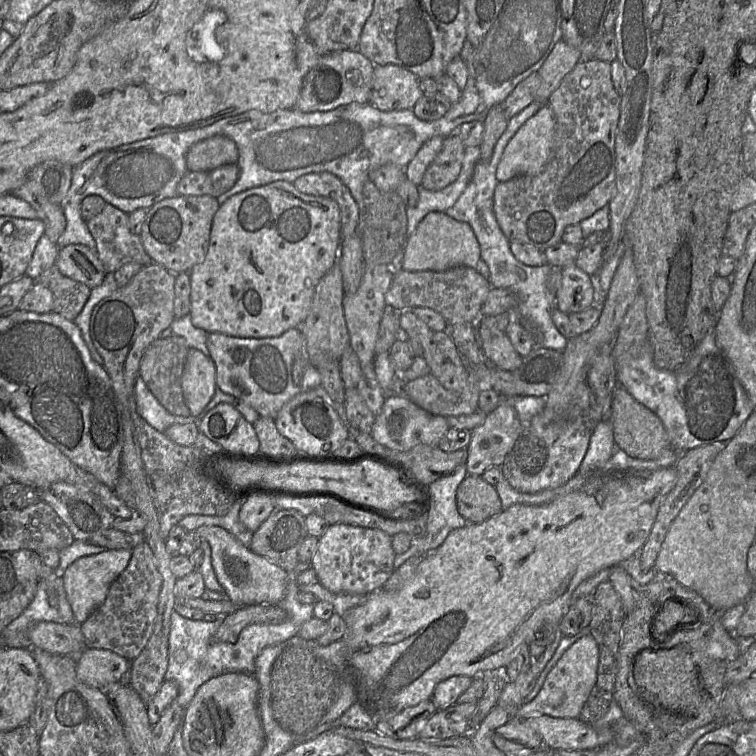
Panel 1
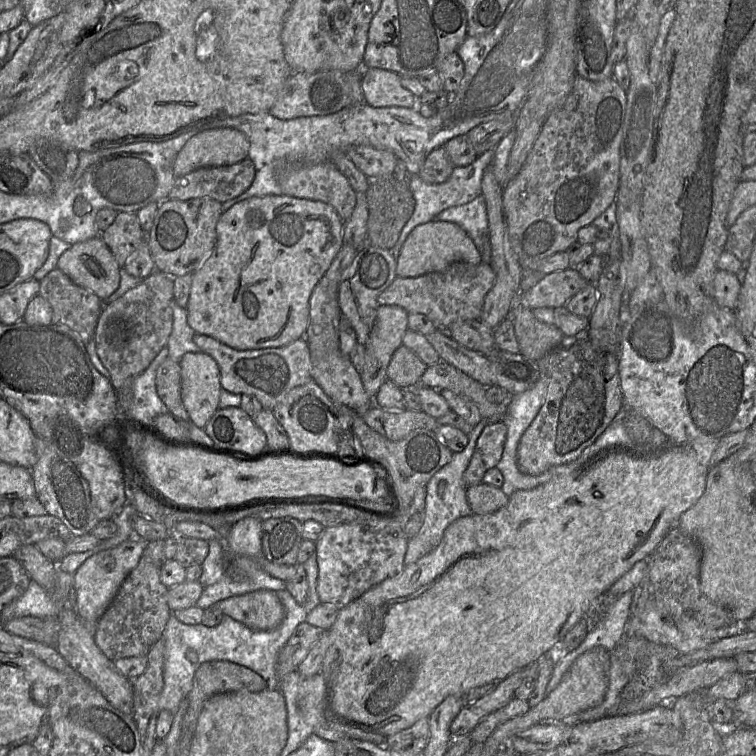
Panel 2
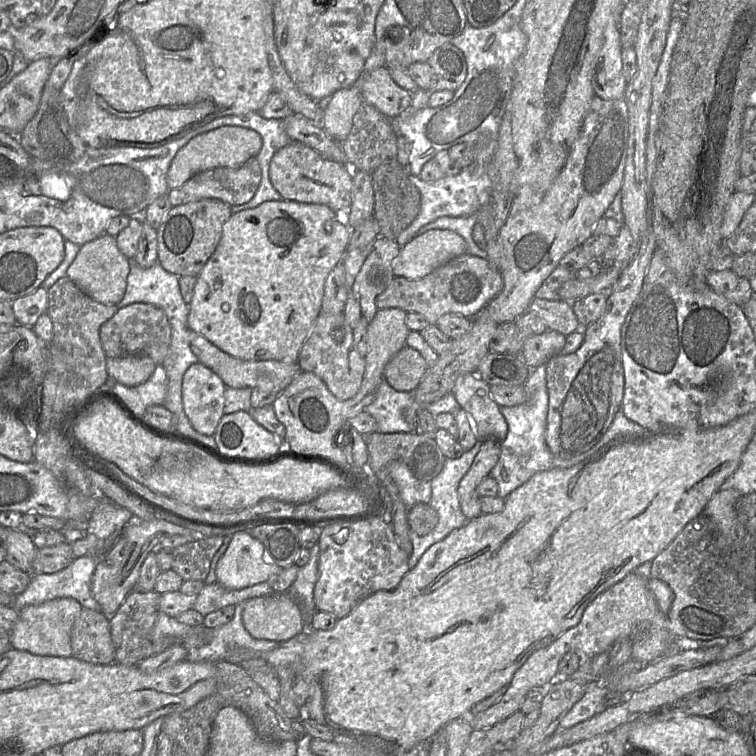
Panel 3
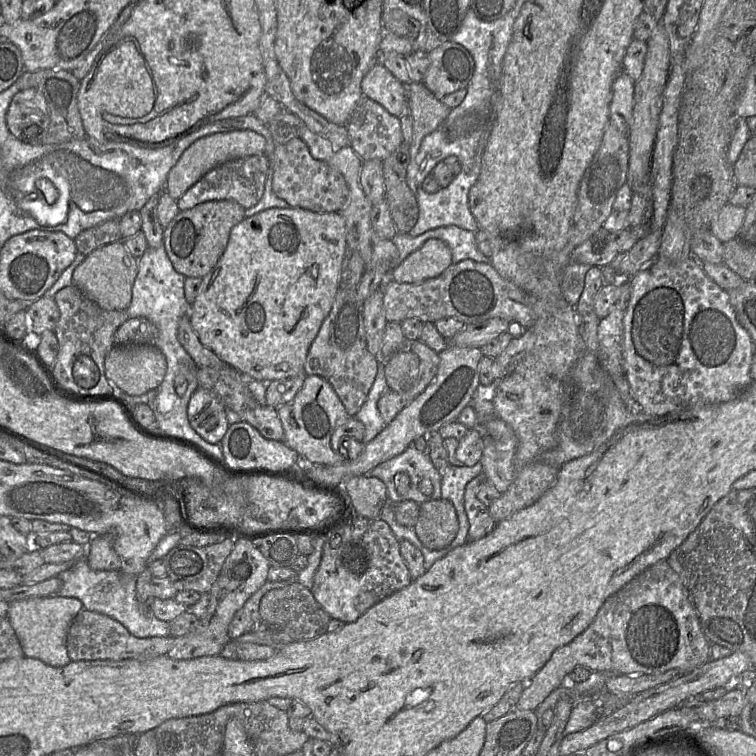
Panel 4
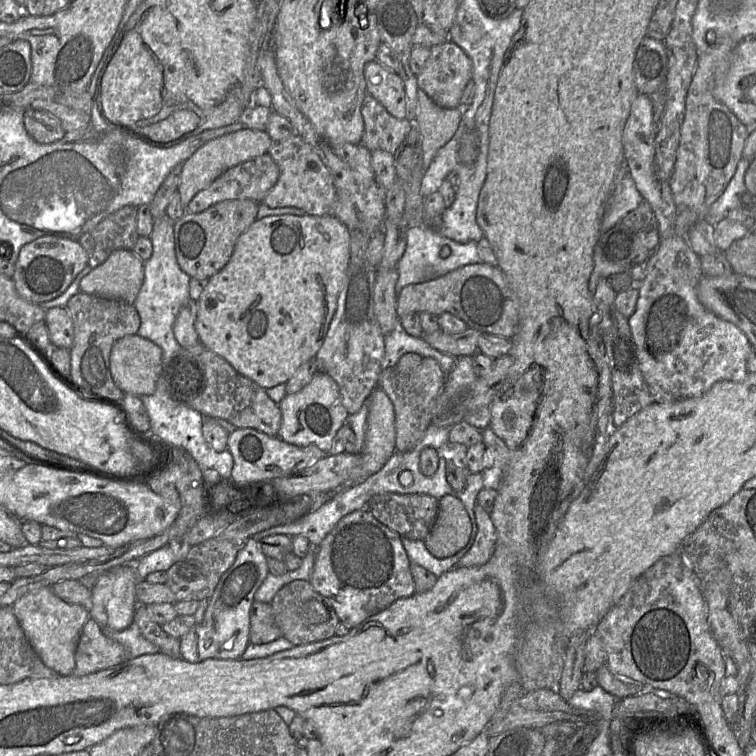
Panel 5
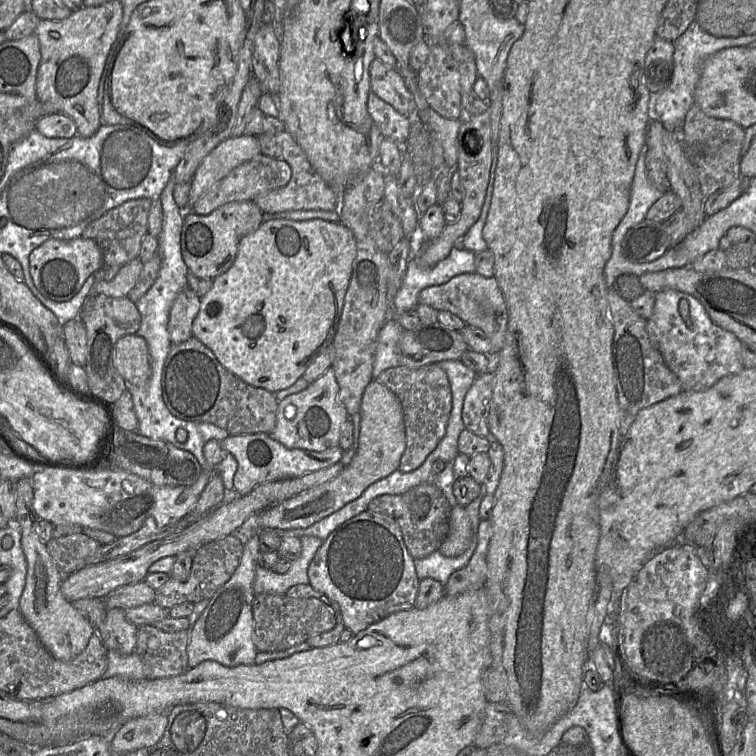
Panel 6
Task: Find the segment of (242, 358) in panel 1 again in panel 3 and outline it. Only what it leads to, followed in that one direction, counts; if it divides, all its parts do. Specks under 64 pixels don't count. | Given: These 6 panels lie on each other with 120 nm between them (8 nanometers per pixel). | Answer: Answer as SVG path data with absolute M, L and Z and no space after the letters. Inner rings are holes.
M188 330L188 336L189 345L197 357L198 362L216 373L226 387L259 389L269 393L280 394L301 372L298 360L297 362L284 362L277 360L242 360L225 353L208 341L204 336L194 332L193 330Z

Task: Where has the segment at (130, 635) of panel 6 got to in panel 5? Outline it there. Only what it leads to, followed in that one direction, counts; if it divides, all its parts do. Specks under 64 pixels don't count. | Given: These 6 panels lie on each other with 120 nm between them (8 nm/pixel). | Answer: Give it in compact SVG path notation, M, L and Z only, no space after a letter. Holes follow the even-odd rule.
M122 565L101 572L91 590L90 618L102 629L127 629L133 622L138 604L135 587L139 581L135 568Z

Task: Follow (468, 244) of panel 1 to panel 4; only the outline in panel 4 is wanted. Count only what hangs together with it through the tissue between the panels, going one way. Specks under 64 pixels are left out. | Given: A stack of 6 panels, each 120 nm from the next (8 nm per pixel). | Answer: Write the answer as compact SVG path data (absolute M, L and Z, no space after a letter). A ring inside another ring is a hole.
M430 238L395 267L388 280L419 283L439 276L451 264L452 255L446 243L440 239Z

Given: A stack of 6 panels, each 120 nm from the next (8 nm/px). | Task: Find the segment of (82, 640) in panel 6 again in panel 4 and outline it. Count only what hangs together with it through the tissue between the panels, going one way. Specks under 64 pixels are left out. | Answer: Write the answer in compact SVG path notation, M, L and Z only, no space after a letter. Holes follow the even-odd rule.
M74 597L27 598L10 603L7 618L26 657L38 659L52 667L63 667L71 662L66 646L70 624L83 608L82 602Z

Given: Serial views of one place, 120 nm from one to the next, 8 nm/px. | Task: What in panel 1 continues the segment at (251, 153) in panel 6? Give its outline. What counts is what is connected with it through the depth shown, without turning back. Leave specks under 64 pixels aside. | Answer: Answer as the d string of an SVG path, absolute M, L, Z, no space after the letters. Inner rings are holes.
M215 135L193 144L186 153L188 171L211 171L235 164L239 158L236 143L223 135Z

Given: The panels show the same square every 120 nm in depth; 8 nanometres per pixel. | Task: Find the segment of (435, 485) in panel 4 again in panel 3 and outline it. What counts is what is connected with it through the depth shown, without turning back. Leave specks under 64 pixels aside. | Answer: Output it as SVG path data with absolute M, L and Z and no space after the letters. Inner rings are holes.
M401 461L388 465L388 473L399 490L400 498L408 507L431 500L431 481L418 480L410 469Z

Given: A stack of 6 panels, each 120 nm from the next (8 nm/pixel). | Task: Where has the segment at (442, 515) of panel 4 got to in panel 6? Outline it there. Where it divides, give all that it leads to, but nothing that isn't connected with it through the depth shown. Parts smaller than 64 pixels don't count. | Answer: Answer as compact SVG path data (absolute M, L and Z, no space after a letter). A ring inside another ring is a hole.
M457 504L451 507L449 531L438 551L445 557L456 557L470 545L472 528L464 507Z

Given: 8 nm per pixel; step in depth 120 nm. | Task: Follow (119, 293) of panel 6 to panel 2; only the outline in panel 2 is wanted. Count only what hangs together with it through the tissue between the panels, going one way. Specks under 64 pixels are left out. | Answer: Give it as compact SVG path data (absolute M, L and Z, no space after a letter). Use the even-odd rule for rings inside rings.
M100 234L72 244L59 257L57 267L101 299L112 295L120 284L121 266Z

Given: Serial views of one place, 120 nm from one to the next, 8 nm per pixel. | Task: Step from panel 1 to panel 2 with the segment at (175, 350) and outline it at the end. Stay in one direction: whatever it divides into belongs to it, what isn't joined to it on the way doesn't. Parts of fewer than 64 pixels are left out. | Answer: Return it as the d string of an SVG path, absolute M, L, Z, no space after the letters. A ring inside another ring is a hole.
M168 356L159 365L156 378L156 392L174 416L189 421L189 415L181 399L180 363Z

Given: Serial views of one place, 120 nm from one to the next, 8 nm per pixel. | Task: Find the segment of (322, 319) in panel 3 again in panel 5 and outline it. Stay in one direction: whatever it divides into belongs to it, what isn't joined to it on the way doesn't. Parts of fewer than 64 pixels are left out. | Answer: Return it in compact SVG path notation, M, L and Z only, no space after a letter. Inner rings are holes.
M370 264L350 265L339 294L337 309L315 361L319 372L328 374L338 385L342 405L349 415L357 413L377 387L385 336L374 313L374 287L378 268Z

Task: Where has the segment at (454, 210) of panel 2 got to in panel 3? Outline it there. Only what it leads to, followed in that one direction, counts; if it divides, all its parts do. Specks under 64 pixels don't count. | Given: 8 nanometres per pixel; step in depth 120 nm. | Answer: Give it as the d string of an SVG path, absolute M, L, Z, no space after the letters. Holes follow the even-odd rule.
M478 211L465 217L443 216L421 227L415 236L432 229L452 230L459 234L467 244L467 254L487 259L487 253L481 249L472 237L474 225L478 222Z

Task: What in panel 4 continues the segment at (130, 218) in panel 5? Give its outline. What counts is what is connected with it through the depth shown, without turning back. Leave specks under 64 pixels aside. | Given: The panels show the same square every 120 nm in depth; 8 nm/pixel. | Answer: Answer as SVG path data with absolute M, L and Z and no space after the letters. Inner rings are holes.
M110 219L82 231L74 241L77 250L87 256L101 246L122 240L119 219Z

